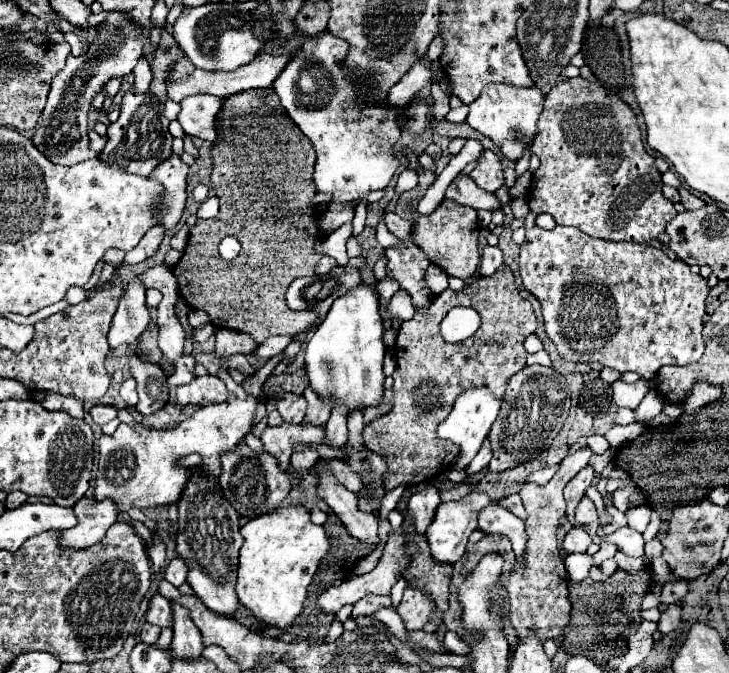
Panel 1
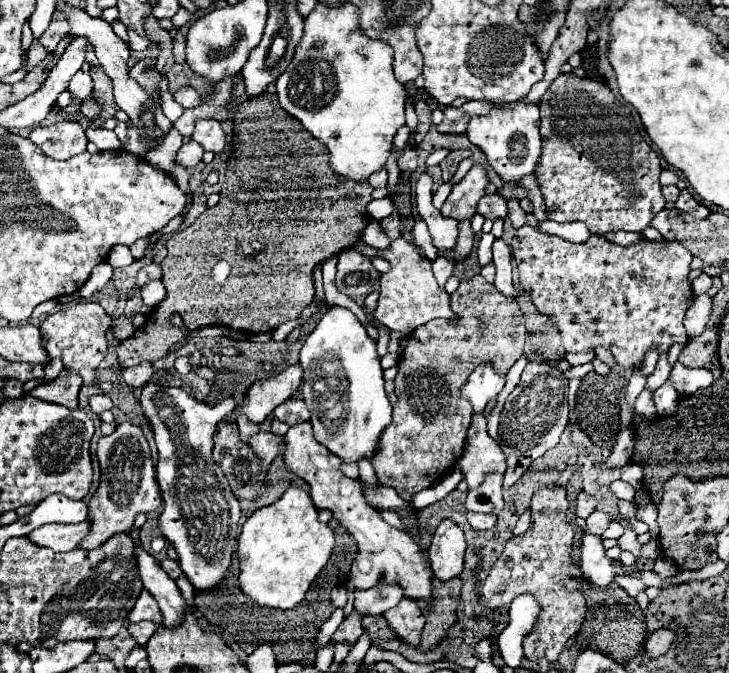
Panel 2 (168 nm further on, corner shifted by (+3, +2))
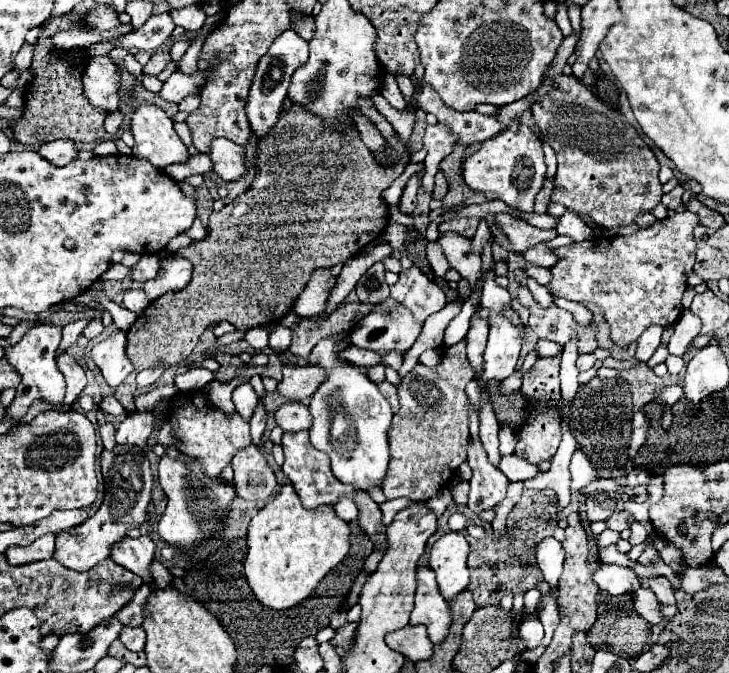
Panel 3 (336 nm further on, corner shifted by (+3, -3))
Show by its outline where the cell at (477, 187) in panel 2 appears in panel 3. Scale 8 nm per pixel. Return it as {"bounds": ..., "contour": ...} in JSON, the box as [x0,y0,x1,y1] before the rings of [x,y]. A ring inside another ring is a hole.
{"bounds":[440,218,478,238],"contour":[[[454,218],[450,222],[442,222],[440,232],[442,232],[442,236],[448,232],[456,232],[464,238],[472,238],[476,232],[476,226],[478,226],[478,218]]]}

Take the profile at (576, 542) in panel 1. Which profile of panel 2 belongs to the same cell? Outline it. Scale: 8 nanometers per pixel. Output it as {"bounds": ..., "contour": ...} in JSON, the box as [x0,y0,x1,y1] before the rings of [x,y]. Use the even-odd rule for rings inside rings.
{"bounds":[584,511,610,535],"contour":[[[594,511],[588,519],[586,519],[586,525],[584,525],[584,533],[594,533],[594,535],[602,535],[606,529],[608,529],[608,525],[610,525],[610,515],[606,515],[606,513],[602,513],[602,511]]]}

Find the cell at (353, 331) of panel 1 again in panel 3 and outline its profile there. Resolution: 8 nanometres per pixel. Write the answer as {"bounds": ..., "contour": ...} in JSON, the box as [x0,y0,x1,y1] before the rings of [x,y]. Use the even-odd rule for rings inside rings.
{"bounds":[308,334,392,492],"contour":[[[346,334],[320,340],[308,356],[310,366],[322,366],[328,372],[328,380],[316,390],[310,400],[310,412],[314,424],[310,428],[310,442],[316,450],[326,452],[332,460],[332,472],[340,482],[354,484],[354,488],[368,492],[374,486],[382,486],[388,470],[388,426],[392,422],[392,410],[388,400],[378,392],[378,386],[360,372],[358,366],[336,360],[340,348],[350,346]]]}

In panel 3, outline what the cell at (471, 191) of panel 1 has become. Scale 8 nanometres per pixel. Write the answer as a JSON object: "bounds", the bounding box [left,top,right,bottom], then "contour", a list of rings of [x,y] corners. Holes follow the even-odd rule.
{"bounds":[496,214,558,252],"contour":[[[496,214],[496,222],[498,226],[506,232],[506,236],[510,238],[510,242],[514,244],[514,248],[518,252],[526,252],[528,248],[532,248],[534,244],[552,240],[558,236],[558,232],[552,230],[542,230],[542,228],[534,228],[524,220],[518,218],[510,218],[510,214]]]}

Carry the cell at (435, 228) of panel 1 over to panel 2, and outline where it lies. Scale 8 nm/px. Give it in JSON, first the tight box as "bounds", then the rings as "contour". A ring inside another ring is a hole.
{"bounds":[438,221,476,263],"contour":[[[458,221],[458,229],[460,229],[460,233],[458,233],[458,243],[454,245],[454,249],[452,251],[438,249],[438,255],[450,259],[452,263],[468,259],[468,255],[472,251],[472,245],[474,245],[474,237],[476,237],[470,223],[466,223],[466,221]]]}

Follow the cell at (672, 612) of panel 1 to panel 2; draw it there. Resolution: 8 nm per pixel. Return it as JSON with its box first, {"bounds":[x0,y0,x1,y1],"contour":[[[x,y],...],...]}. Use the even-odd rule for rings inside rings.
{"bounds":[646,629,674,657],"contour":[[[656,629],[654,633],[650,633],[648,641],[646,641],[646,653],[650,657],[660,657],[668,651],[670,643],[674,641],[674,631],[672,629]]]}

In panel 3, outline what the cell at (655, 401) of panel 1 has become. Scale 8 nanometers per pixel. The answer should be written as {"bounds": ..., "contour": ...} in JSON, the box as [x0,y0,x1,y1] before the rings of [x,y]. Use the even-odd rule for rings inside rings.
{"bounds":[668,310,702,354],"contour":[[[684,310],[678,324],[674,324],[674,334],[668,342],[670,354],[684,354],[686,348],[694,342],[694,338],[702,330],[702,320],[694,316],[690,310]]]}

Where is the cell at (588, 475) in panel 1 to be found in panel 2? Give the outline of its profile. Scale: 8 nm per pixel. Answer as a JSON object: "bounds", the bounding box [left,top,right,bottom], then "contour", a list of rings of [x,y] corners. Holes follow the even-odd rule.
{"bounds":[598,429,634,469],"contour":[[[624,429],[618,433],[614,447],[610,451],[610,455],[606,459],[600,459],[598,467],[600,469],[620,469],[622,465],[626,465],[632,457],[632,449],[634,449],[634,431],[632,429]]]}

